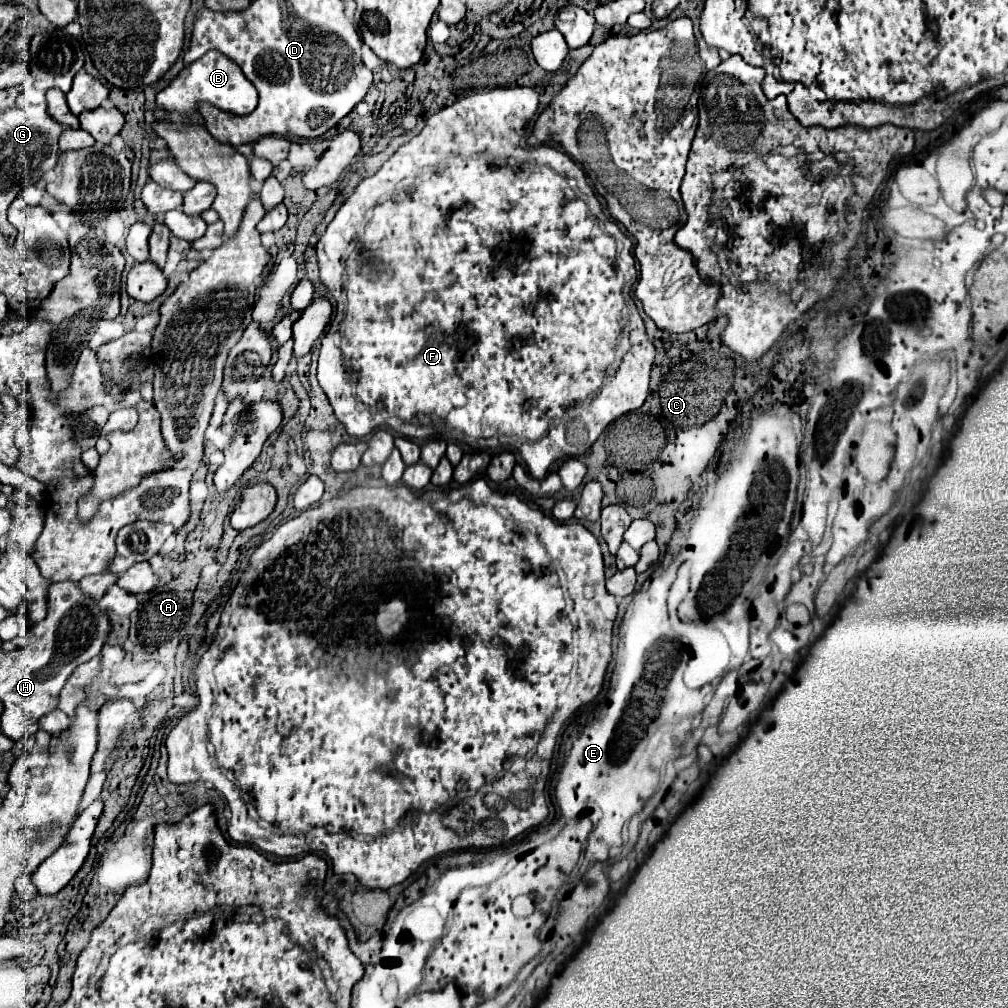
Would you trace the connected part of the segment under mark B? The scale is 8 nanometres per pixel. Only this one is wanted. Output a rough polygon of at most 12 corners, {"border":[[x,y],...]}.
{"border":[[211,50],[157,102],[187,116],[197,100],[233,114],[257,106],[239,66]]}

